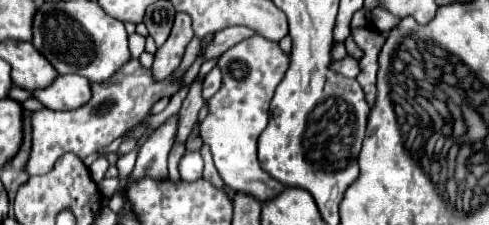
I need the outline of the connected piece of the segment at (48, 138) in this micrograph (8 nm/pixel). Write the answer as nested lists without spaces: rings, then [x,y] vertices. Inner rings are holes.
[[[129,61],[109,81],[91,83],[93,97],[83,107],[73,111],[51,111],[51,109],[35,111],[31,115],[33,147],[31,157],[27,161],[27,173],[43,175],[51,171],[55,161],[67,151],[73,151],[77,157],[85,159],[87,155],[97,153],[97,149],[111,145],[111,141],[125,135],[131,127],[147,119],[151,115],[153,105],[161,97],[173,97],[181,89],[181,83],[183,77],[175,79],[173,73],[165,81],[153,81],[151,69],[145,69],[139,61]]]

